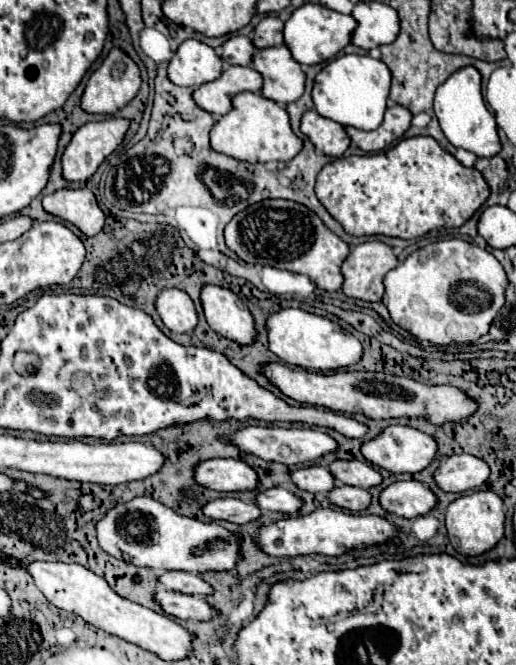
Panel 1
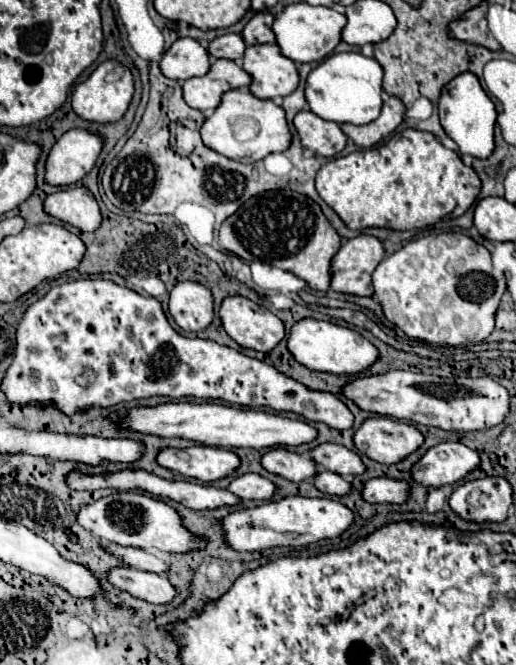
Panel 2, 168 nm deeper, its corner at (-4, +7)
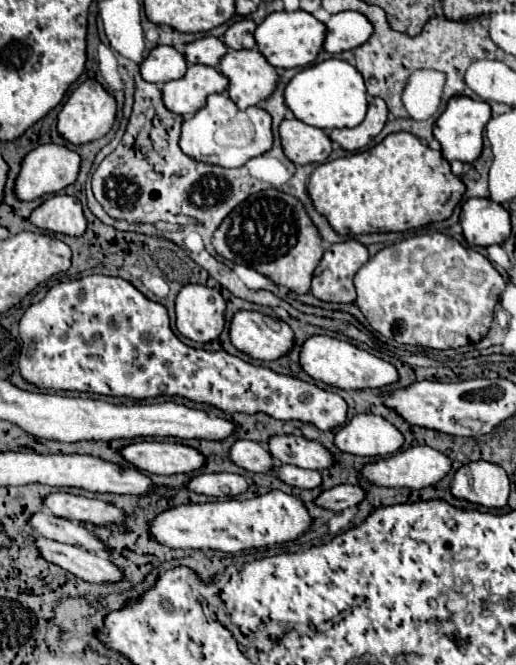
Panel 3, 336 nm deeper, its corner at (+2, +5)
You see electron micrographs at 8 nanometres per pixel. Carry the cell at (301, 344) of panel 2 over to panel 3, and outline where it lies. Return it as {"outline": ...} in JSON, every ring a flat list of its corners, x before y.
{"outline":[[311,335,301,345,299,363,301,363,303,371,307,375,311,375,313,379,339,387,339,389,379,389,379,387,391,385,399,379,397,369,391,363,351,345,349,341,341,341,341,339,335,339,329,335]]}

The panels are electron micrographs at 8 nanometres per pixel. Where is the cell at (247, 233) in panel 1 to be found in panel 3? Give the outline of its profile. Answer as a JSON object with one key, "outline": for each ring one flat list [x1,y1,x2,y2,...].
{"outline":[[265,189,247,197,213,233,213,247,221,257,247,265,295,293,309,293,313,271,323,255,321,243,323,239,303,203,279,189]]}

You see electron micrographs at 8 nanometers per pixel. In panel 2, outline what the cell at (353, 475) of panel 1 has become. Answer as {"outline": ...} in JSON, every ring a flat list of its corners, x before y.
{"outline":[[321,443,309,449,309,457,315,461,315,465,339,475,359,475,365,471,361,457,343,445]]}

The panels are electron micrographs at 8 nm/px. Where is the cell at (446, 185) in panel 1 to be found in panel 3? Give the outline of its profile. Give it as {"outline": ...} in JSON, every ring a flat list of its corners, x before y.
{"outline":[[391,133,379,145,367,151,359,151,335,161,319,165,311,173,309,197,315,209,327,217,331,227,339,235,361,235,361,233,389,233,389,231,409,231,427,223,437,223,449,219,453,209,459,205,465,193,463,181,451,173,449,161,441,151,433,151,429,145,421,143,413,133]]}

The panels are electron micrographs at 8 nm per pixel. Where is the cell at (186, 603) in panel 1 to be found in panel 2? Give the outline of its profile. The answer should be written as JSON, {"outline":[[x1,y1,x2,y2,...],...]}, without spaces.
{"outline":[[113,567,107,571,107,581,119,591,127,591,133,597,145,599,149,603,169,603,177,591,165,575,139,571,133,567]]}

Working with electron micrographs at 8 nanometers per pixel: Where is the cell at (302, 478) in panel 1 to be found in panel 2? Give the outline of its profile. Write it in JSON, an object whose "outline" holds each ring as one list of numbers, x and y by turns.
{"outline":[[275,447,269,453,265,453,261,457,261,465,269,473,285,477,289,481,307,481,307,479,313,479,315,473,319,471,315,461,311,461,309,457,297,455,281,447]]}

